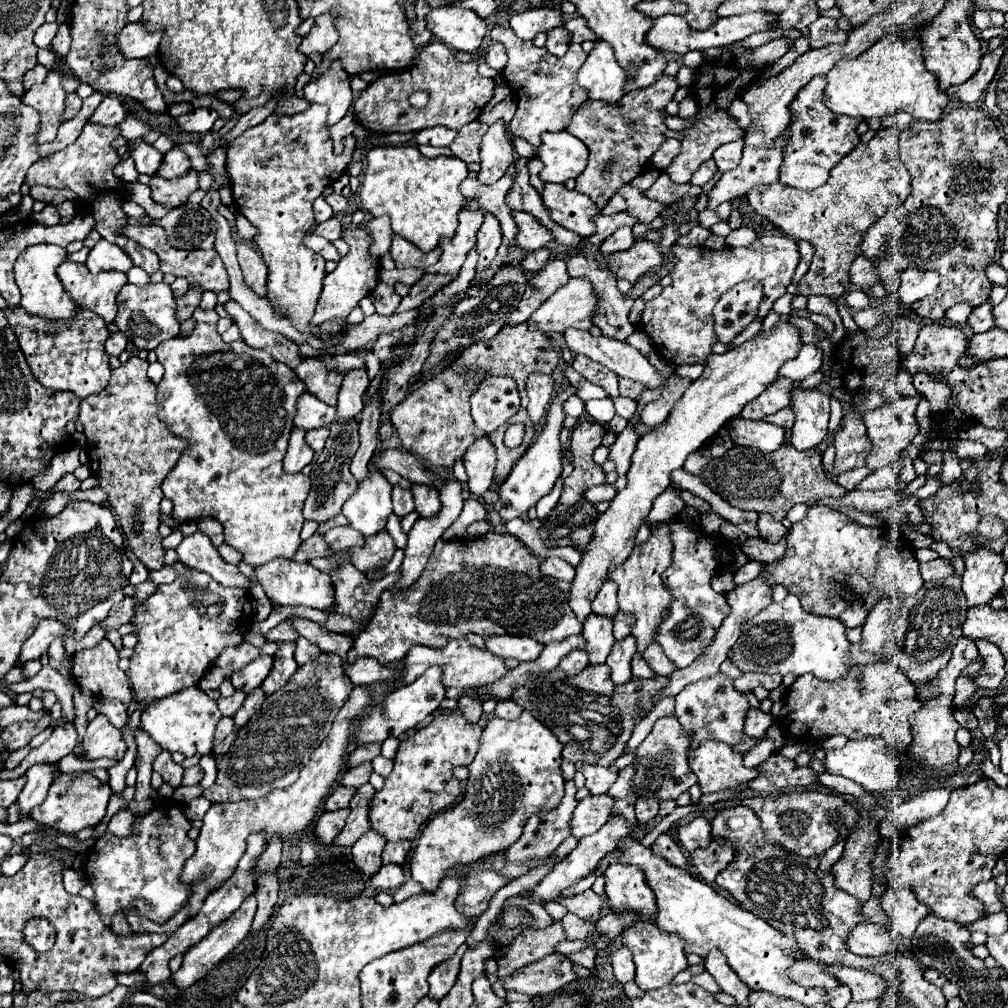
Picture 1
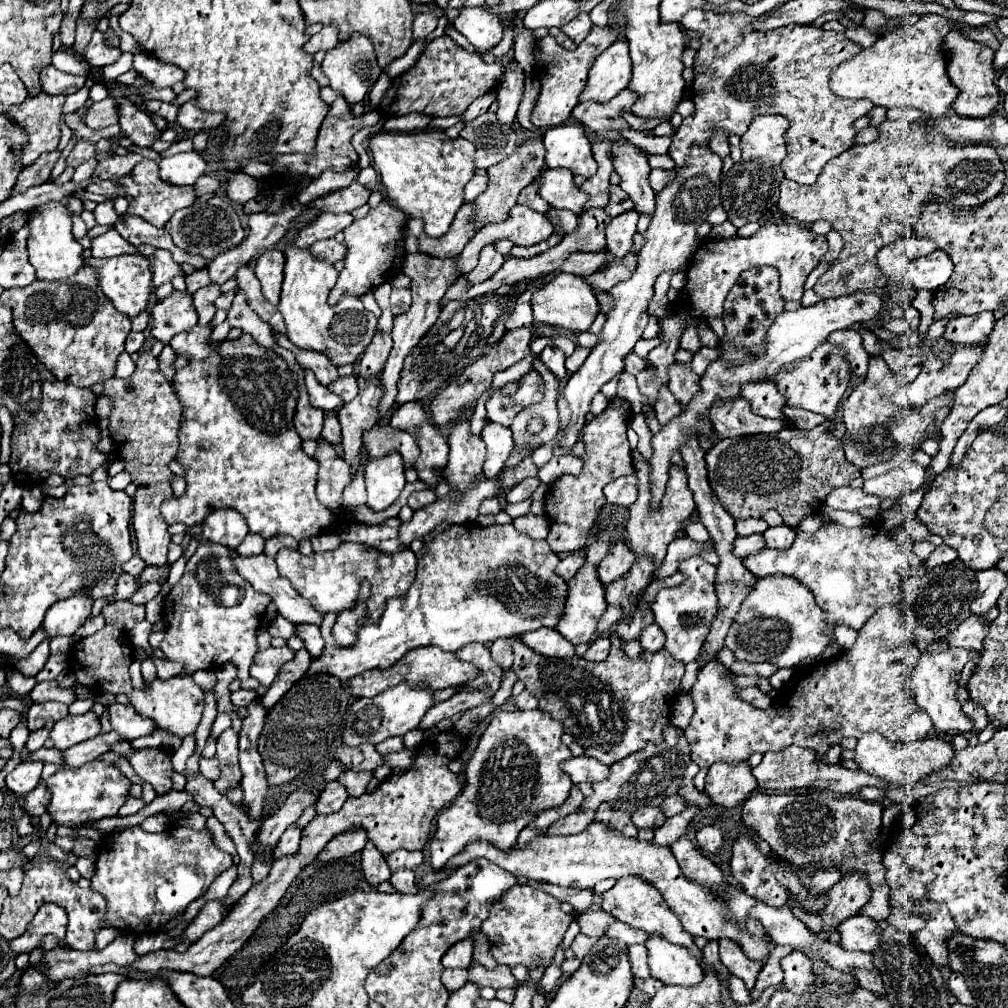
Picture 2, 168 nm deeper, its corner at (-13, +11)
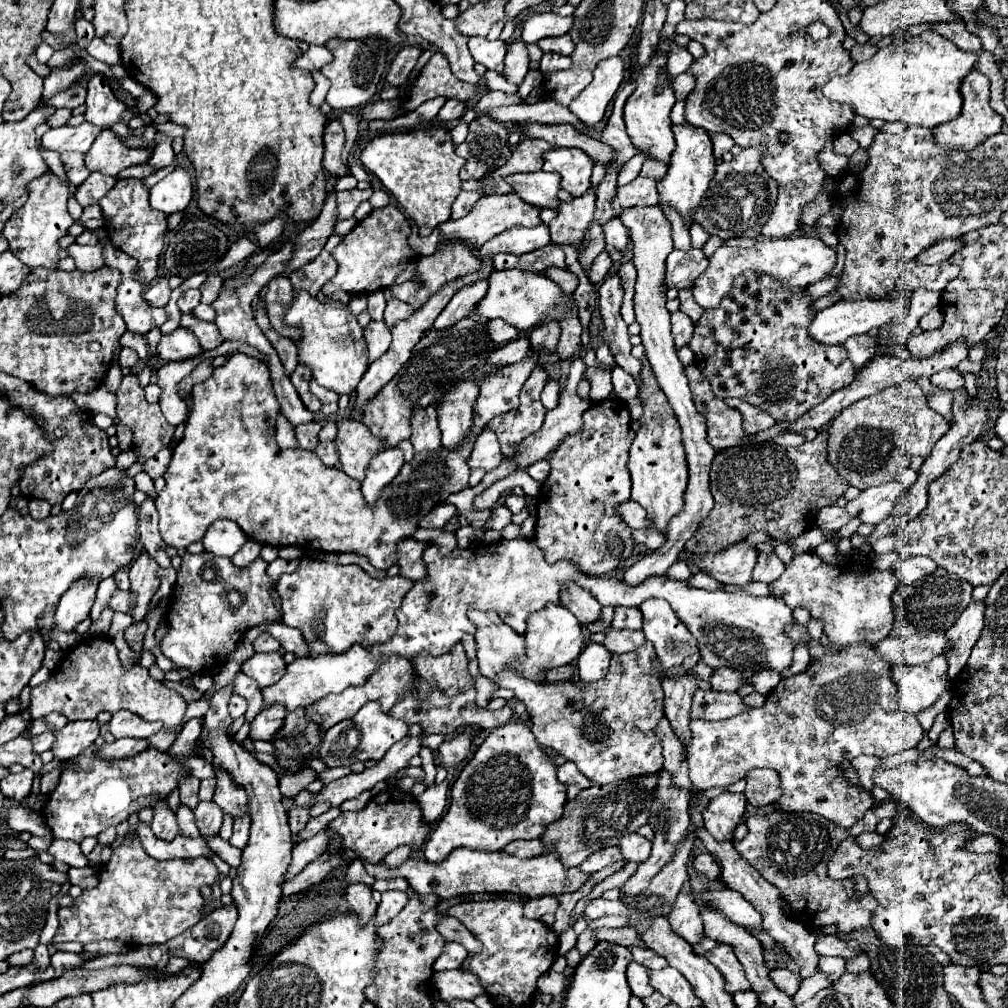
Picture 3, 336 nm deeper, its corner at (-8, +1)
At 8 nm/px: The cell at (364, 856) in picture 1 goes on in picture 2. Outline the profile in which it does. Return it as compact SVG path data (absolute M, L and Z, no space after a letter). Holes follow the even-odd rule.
M368 841L366 847L362 849L362 871L370 885L380 885L382 881L390 879L392 875L386 863L386 855L380 853L376 845L372 845L372 841Z

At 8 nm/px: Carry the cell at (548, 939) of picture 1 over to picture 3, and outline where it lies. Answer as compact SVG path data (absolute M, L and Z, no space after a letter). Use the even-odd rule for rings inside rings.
M623 927L623 929L599 929L597 931L599 941L613 941L625 947L645 947L645 943L641 941L641 931L633 929L633 927Z

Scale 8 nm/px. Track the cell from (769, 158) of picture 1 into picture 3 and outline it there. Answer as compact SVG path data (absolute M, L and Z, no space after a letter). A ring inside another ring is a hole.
M693 223L693 225L689 227L689 233L691 233L691 245L693 245L695 249L701 249L701 247L705 245L705 241L709 239L709 233L707 233L701 225L697 225L697 223Z

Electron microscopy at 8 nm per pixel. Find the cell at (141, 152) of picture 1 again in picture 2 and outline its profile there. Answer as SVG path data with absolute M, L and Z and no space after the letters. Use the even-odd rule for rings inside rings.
M118 97L120 105L120 129L126 133L126 137L132 139L138 147L152 147L154 141L160 137L160 131L152 123L150 115L140 111L136 105L132 105L128 99Z

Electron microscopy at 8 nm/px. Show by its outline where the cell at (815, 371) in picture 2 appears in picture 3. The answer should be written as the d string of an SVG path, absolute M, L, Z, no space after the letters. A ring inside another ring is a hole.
M747 271L747 275L739 275L735 279L731 291L721 299L715 311L705 311L701 319L695 323L695 333L689 343L691 351L695 353L695 367L705 375L711 383L711 389L717 399L739 397L753 407L761 407L767 411L775 421L795 421L811 407L825 401L837 389L847 387L855 379L853 363L847 355L843 345L821 345L815 343L807 335L807 325L815 319L813 299L807 291L787 291L779 279L755 271ZM783 365L787 377L775 379L771 367Z

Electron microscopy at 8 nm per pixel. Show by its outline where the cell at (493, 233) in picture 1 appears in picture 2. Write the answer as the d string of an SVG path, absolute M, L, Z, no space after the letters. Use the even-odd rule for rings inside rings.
M494 243L486 245L486 247L482 249L482 253L480 253L480 261L478 261L476 269L474 269L472 273L468 273L470 285L476 285L476 283L486 281L488 277L492 277L492 275L500 269L502 263L504 263L504 255L500 255L500 253L496 251Z

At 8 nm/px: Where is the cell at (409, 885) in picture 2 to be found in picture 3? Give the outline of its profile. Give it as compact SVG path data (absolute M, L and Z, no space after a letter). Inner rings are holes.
M387 891L383 893L383 899L377 907L377 913L375 913L375 925L383 925L383 923L389 923L407 903L407 895L401 893L401 891Z

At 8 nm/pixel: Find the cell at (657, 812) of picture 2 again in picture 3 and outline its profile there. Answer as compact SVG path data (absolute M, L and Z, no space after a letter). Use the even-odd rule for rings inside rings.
M627 833L627 835L623 835L619 849L621 849L621 855L625 861L643 863L651 855L651 841L647 841L645 837L641 837L637 833Z

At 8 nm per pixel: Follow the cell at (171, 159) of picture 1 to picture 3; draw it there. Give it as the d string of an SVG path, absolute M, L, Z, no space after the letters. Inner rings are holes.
M175 169L149 191L149 205L165 215L187 209L193 195L193 183L187 171Z

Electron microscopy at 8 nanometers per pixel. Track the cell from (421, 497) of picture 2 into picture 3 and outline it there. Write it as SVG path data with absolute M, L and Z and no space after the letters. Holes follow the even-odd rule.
M441 503L441 505L437 505L427 517L423 517L423 521L421 521L419 525L421 525L421 527L427 527L427 529L443 529L445 523L447 523L455 513L457 513L455 505L451 505L451 503Z

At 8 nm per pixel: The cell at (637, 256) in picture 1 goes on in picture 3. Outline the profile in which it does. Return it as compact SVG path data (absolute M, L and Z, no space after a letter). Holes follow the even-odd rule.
M554 268L545 275L557 283L566 296L572 295L579 284L578 277L567 269Z

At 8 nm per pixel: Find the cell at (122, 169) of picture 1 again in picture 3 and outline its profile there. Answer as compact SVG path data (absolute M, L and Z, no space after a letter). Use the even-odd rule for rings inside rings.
M91 173L79 185L79 191L77 191L75 199L81 203L81 207L93 205L115 185L115 181L117 181L115 177L109 177L109 175L103 175L103 173Z

